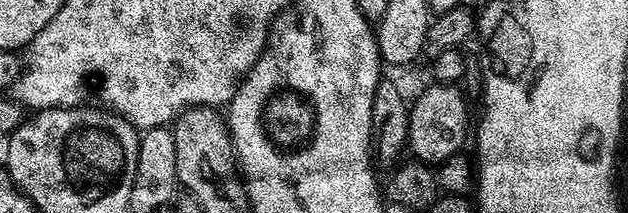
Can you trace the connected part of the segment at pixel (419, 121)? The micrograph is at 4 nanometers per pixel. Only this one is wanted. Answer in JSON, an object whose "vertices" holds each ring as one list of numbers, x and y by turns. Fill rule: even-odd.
{"vertices":[[431,84,411,103,408,120,407,149,413,159,425,164,439,164,461,153,464,137,469,137,468,102,456,84]]}

